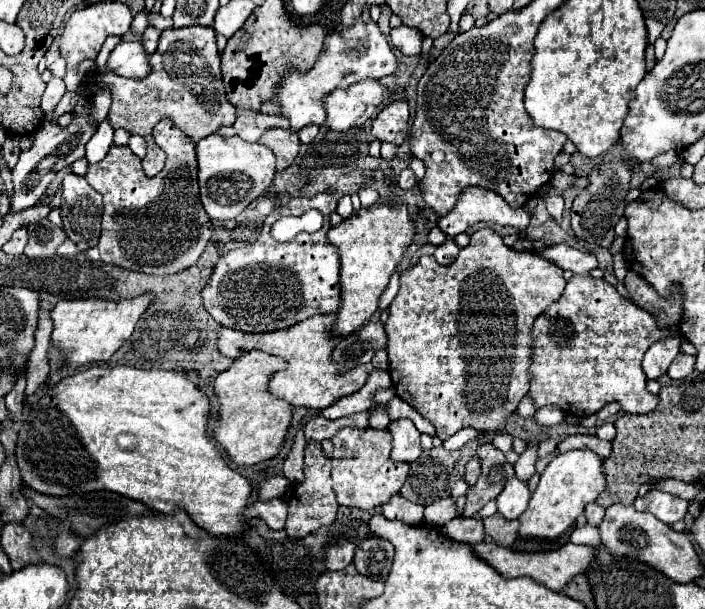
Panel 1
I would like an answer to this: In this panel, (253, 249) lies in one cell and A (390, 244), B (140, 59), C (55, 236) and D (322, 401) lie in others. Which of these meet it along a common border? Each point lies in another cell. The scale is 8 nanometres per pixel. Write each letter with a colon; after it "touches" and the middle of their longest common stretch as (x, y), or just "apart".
A: touches (339, 266)
B: apart
C: apart
D: touches (277, 329)

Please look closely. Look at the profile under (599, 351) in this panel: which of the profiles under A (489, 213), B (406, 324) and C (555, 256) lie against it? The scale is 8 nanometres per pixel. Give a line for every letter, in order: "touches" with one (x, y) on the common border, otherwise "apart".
A: apart
B: touches (531, 336)
C: touches (581, 273)

